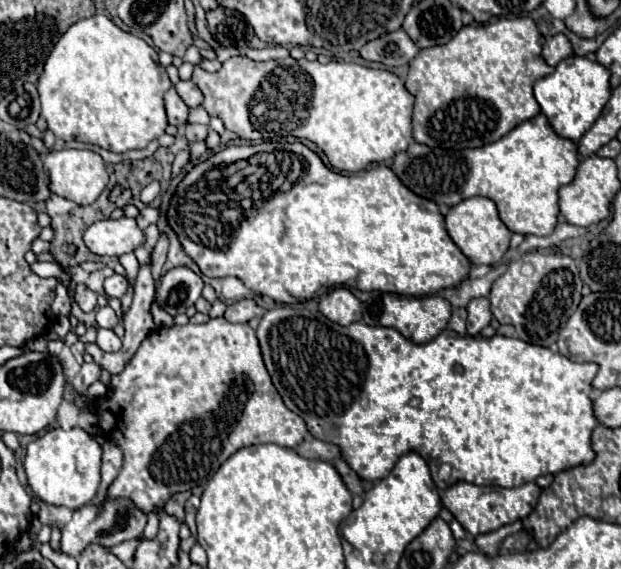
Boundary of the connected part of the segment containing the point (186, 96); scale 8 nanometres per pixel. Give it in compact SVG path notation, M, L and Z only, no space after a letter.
M180 80L174 88L176 88L178 96L180 96L190 108L196 108L196 106L202 104L202 92L200 92L200 88L198 88L192 80Z

